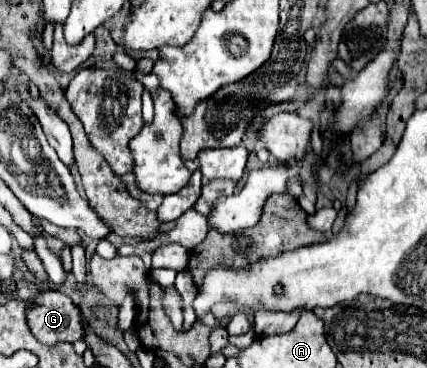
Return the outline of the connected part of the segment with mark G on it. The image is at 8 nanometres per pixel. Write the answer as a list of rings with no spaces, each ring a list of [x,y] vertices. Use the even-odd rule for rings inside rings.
[[[41,290],[37,296],[29,298],[27,304],[27,326],[33,332],[33,336],[45,346],[83,340],[79,308],[63,292]]]

